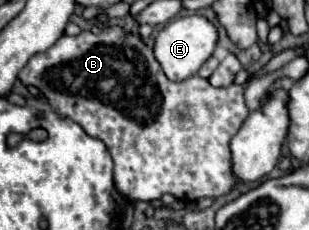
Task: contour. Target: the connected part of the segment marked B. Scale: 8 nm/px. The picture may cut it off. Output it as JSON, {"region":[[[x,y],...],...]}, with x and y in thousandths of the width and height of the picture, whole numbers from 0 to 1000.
{"region":[[[333,117],[327,143],[294,143],[294,135],[262,135],[256,152],[243,161],[223,161],[223,152],[204,152],[172,204],[159,204],[152,222],[139,230],[120,230],[107,239],[87,283],[68,300],[61,317],[61,343],[74,352],[74,370],[107,370],[120,378],[146,430],[159,439],[159,457],[178,474],[178,491],[204,517],[236,517],[243,535],[256,535],[269,552],[269,570],[288,587],[288,596],[307,596],[307,604],[327,604],[353,657],[353,674],[366,683],[366,787],[372,787],[372,813],[385,822],[385,839],[411,865],[411,874],[508,874],[521,865],[534,839],[553,839],[566,848],[573,865],[586,874],[638,874],[650,857],[709,857],[709,848],[728,848],[741,839],[761,804],[767,804],[767,770],[754,761],[748,743],[748,657],[741,657],[741,604],[773,570],[773,552],[786,543],[786,526],[799,517],[806,483],[793,465],[793,430],[786,430],[786,396],[793,396],[793,370],[741,370],[741,378],[689,378],[670,343],[644,335],[644,326],[625,326],[599,352],[547,352],[521,300],[521,283],[502,265],[502,239],[495,239],[495,213],[476,204],[450,152],[430,152],[430,143],[411,143],[405,126],[392,117]]]}

